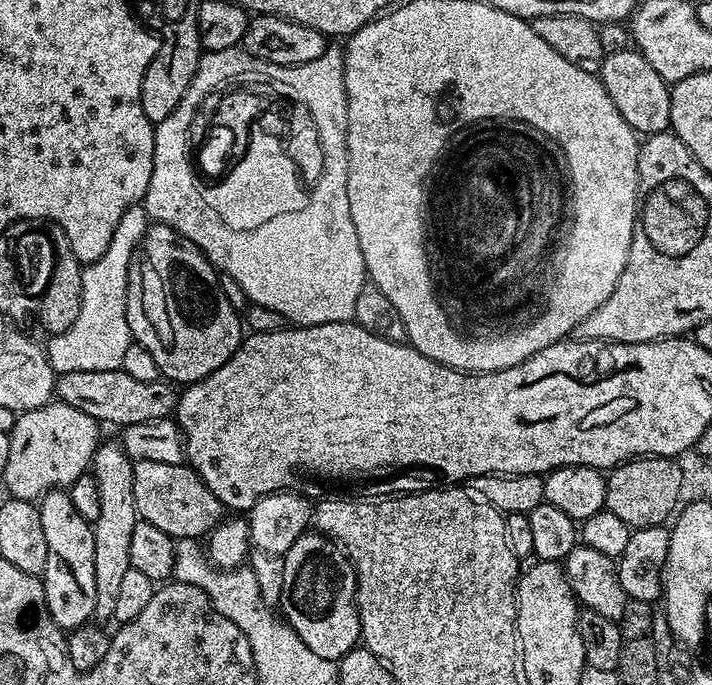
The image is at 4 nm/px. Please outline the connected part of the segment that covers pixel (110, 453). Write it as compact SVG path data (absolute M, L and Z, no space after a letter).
M101 443L92 456L90 475L98 486L98 518L92 524L94 534L94 616L97 621L114 617L118 589L130 562L130 537L134 534L138 515L134 500L134 461L124 453L123 443Z

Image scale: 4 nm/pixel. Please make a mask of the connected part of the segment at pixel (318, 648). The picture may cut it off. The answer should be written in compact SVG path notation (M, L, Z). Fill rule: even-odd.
M315 530L298 537L283 557L285 577L280 600L283 619L318 658L338 662L361 643L356 571L351 560L343 548Z

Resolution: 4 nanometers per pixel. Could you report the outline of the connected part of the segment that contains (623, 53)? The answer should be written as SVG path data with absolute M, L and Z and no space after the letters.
M629 46L617 53L605 55L598 75L604 84L606 94L610 94L610 102L614 102L614 106L618 106L618 114L622 114L622 118L626 118L626 122L635 132L650 137L671 129L670 98L672 97L672 89L669 81L664 80L662 74L658 74L658 70L654 70L654 66L650 66L650 62L646 62L644 55L637 52L635 47Z

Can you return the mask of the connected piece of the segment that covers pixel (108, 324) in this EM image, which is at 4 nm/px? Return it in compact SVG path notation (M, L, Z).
M143 207L128 208L114 228L114 238L110 238L106 254L85 267L82 274L82 310L78 310L74 326L47 337L48 361L56 373L122 369L126 346L134 343L132 331L126 322L128 273L132 270L134 253L141 247L149 227L150 221Z

